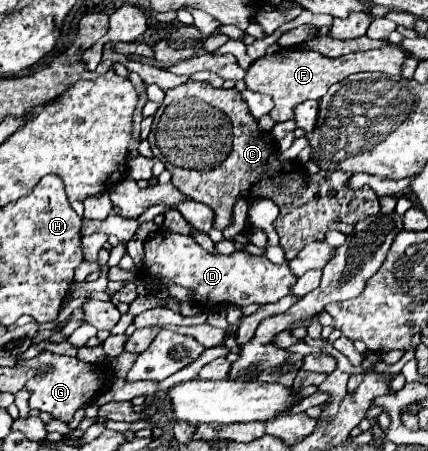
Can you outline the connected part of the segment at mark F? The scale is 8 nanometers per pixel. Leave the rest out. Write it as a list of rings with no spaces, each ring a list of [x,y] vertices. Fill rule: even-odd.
[[[306,47],[300,49],[280,49],[274,55],[260,57],[252,61],[244,81],[246,87],[256,93],[266,93],[274,101],[274,109],[270,111],[270,117],[274,121],[288,121],[294,119],[294,107],[306,99],[320,99],[326,95],[328,87],[334,83],[340,83],[352,73],[360,71],[378,71],[388,75],[400,75],[400,65],[404,61],[404,53],[400,47],[380,47],[372,51],[358,51],[342,57],[326,57],[320,53],[312,53]],[[398,71],[398,73],[392,73]]]

